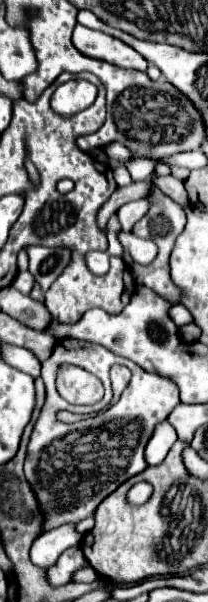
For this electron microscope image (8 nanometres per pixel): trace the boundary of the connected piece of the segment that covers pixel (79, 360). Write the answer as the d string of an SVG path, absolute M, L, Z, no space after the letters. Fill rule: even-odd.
M59 340L53 348L53 354L49 360L43 362L41 378L47 388L47 400L45 408L41 410L41 416L33 428L29 448L27 448L27 460L25 460L25 478L35 490L39 504L45 514L45 530L57 528L61 524L73 522L79 524L83 518L93 516L95 506L111 494L119 484L129 480L131 476L143 472L147 464L143 462L143 450L149 442L153 428L167 418L167 414L179 404L179 388L163 376L147 374L143 368L135 366L127 358L119 358L117 354L111 354L103 346L95 346L81 340ZM63 364L79 366L91 374L95 374L103 386L105 396L97 404L80 406L65 402L59 392L55 390L55 378L57 370ZM113 364L123 364L131 370L133 378L129 386L123 390L121 400L107 408L112 400L112 387L110 382L110 370ZM67 410L75 414L98 413L93 418L85 418L75 424L63 424L57 420L57 412Z

